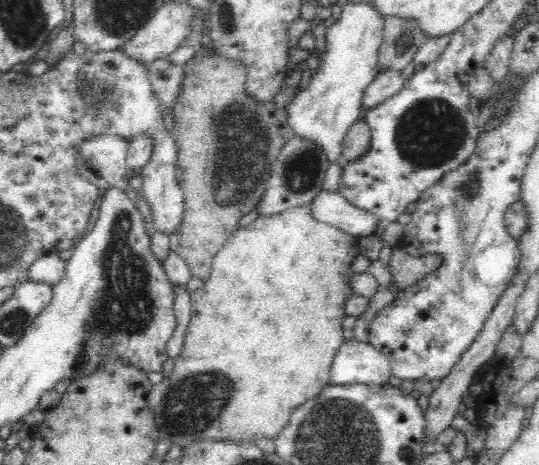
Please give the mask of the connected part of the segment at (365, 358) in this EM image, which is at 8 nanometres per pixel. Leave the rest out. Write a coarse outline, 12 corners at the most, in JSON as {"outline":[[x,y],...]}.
{"outline":[[354,338],[330,366],[331,383],[381,386],[391,365]]}

